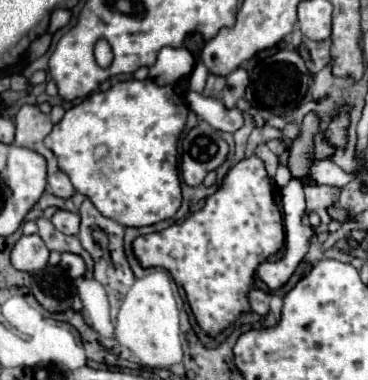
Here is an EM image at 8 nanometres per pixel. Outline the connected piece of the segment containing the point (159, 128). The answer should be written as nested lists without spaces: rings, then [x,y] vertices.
[[[130,79],[112,85],[108,91],[96,91],[82,103],[70,107],[44,143],[58,157],[58,167],[70,177],[74,189],[86,195],[104,217],[114,219],[124,227],[148,227],[170,219],[182,203],[176,157],[186,117],[188,105],[172,87],[162,87],[152,79]]]

